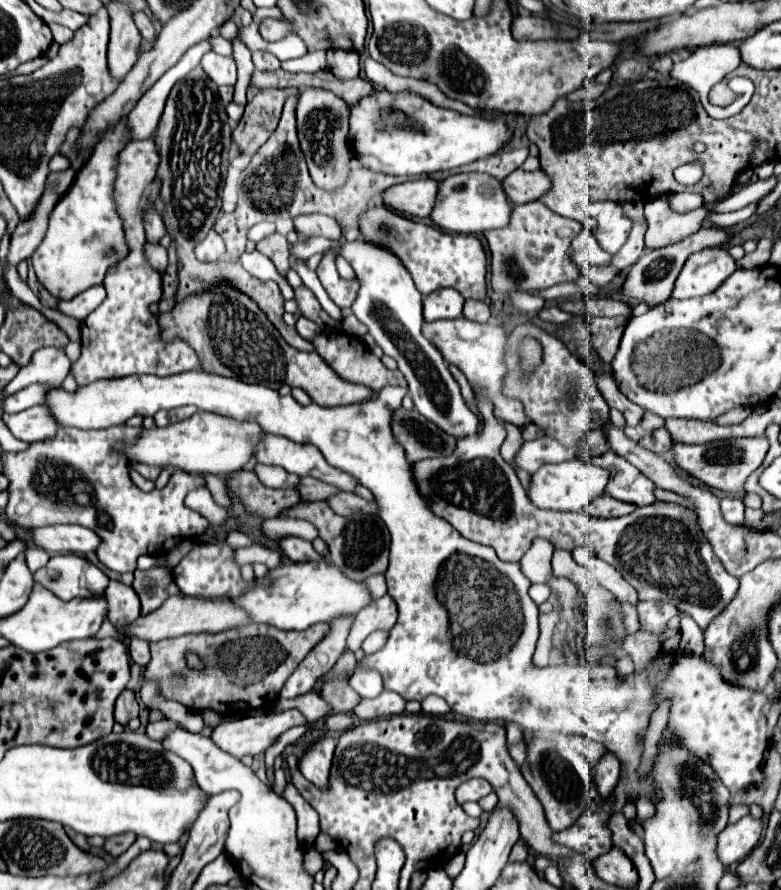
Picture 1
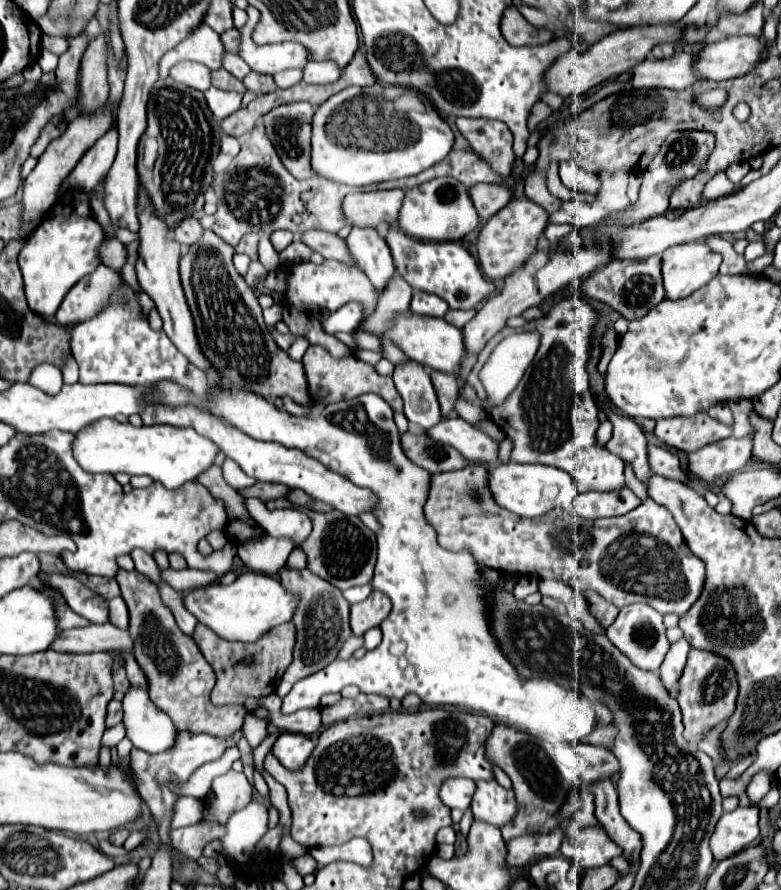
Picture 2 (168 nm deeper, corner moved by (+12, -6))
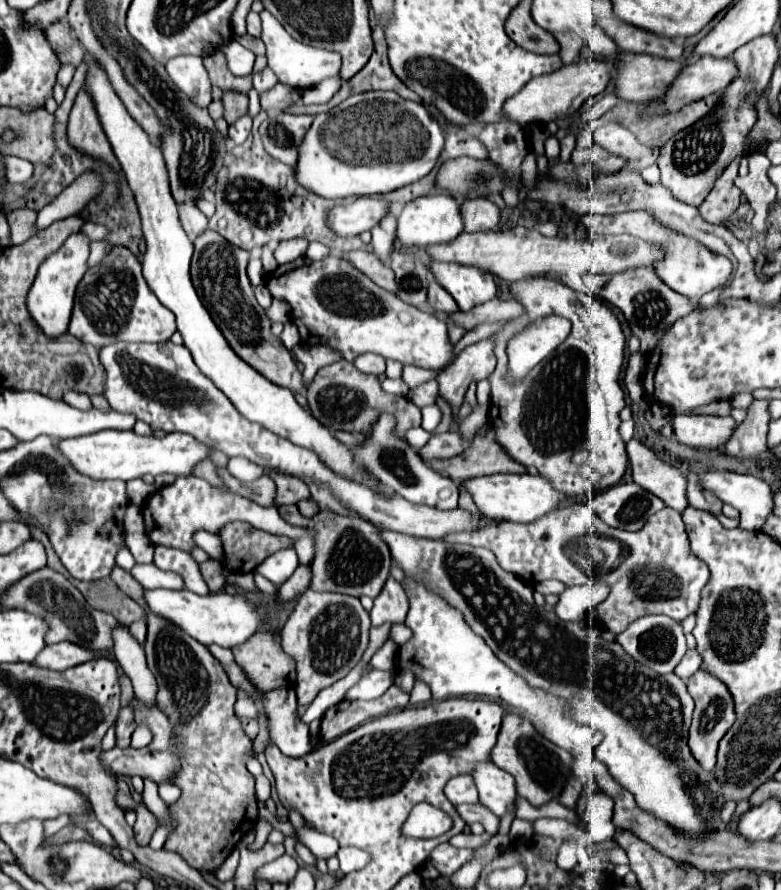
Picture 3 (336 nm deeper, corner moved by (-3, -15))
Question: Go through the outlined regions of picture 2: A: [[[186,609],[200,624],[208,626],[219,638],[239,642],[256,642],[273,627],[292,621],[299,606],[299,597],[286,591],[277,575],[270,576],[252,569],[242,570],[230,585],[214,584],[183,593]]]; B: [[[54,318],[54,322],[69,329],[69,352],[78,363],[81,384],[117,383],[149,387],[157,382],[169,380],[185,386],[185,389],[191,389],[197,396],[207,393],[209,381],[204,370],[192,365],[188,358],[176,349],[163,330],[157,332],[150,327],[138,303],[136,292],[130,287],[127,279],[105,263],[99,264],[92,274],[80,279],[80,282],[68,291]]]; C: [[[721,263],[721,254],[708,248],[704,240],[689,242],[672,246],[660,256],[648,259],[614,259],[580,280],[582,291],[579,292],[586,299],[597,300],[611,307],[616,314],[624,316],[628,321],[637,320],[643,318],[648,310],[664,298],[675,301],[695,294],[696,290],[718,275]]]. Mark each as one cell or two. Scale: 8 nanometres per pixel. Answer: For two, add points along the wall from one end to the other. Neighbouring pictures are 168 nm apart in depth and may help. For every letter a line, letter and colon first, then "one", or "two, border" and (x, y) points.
A: one
B: two, border (120, 276), (106, 301), (96, 312), (68, 328)
C: two, border (660, 256), (660, 273), (665, 297)

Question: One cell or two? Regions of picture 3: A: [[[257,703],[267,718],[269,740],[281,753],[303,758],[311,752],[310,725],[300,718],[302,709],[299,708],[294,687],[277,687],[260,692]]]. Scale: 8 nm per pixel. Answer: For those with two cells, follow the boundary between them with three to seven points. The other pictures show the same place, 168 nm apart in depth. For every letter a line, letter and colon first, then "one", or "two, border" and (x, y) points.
A: one

